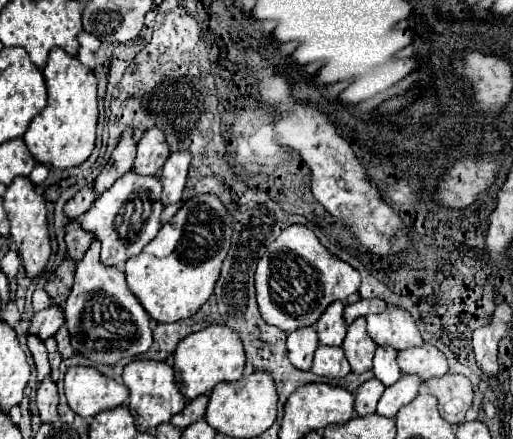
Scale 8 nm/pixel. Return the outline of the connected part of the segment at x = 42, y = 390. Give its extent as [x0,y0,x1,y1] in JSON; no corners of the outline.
[37,377,59,423]

